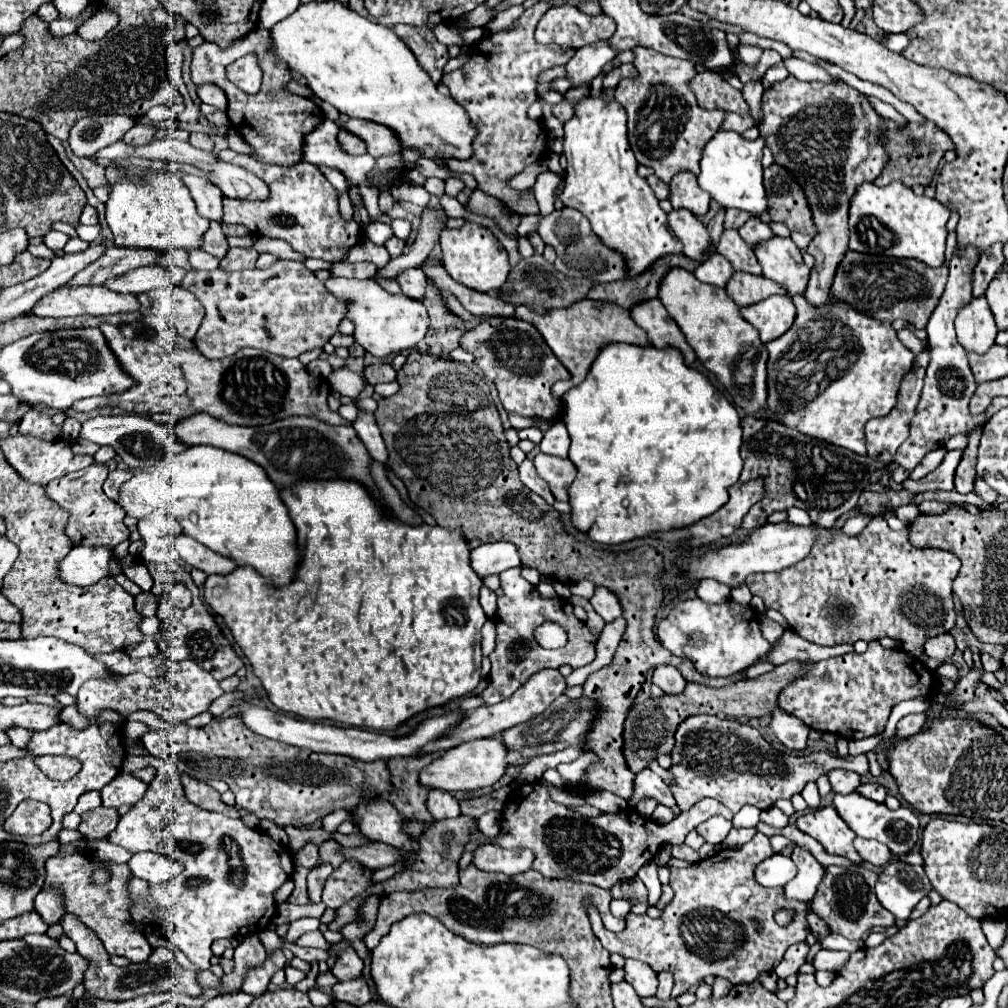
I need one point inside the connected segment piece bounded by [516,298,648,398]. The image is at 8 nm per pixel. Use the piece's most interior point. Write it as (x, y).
(575, 334)

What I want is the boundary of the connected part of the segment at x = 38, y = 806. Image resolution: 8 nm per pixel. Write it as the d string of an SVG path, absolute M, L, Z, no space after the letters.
M24 800L4 822L4 830L18 836L36 836L48 830L52 824L50 806L36 800Z

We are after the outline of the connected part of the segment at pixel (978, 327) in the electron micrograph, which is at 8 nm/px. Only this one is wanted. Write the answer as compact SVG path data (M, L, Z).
M972 296L956 316L956 334L958 342L964 350L984 354L996 340L998 328L992 322L992 310L988 310L988 302L984 296Z

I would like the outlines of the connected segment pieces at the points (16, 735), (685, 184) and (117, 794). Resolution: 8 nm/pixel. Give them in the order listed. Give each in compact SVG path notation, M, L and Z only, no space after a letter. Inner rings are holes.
M12 728L12 730L8 730L8 736L10 736L10 740L12 740L12 744L14 744L14 746L18 746L18 748L26 748L26 744L30 742L32 732L34 732L34 730L20 730L20 728Z
M678 172L670 182L670 192L670 202L674 208L686 208L694 216L702 216L708 212L710 194L698 188L696 176L692 172Z
M120 772L110 784L102 788L102 806L120 808L122 804L136 804L146 794L148 784L132 774Z

